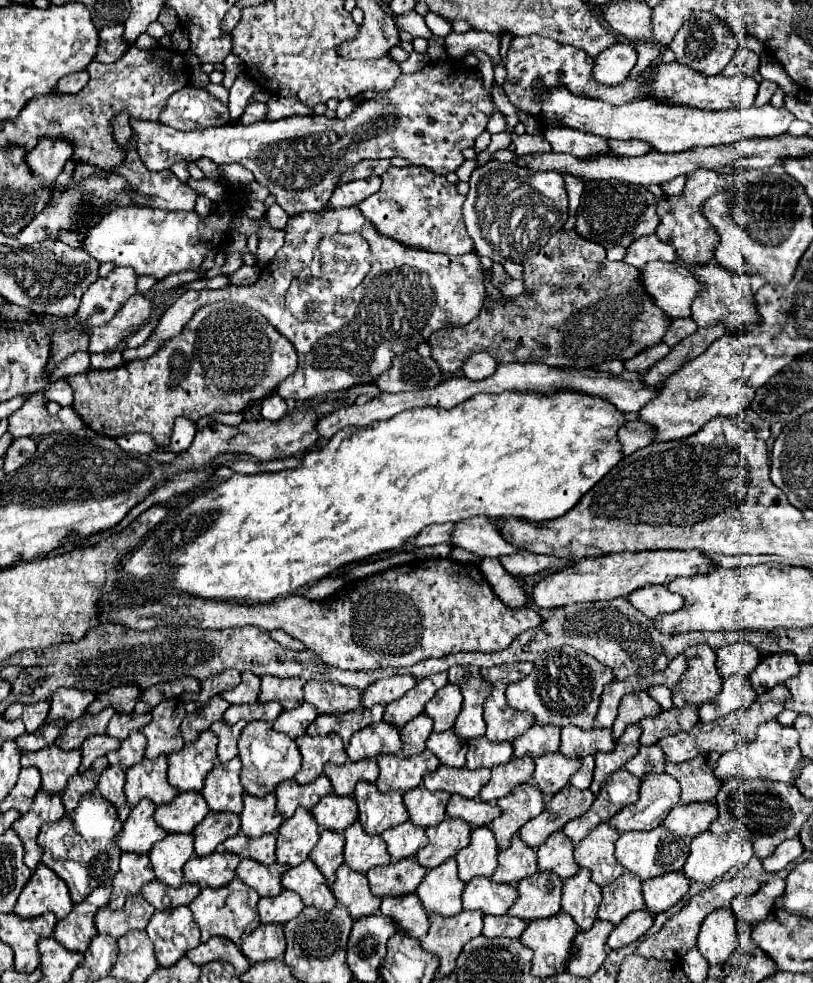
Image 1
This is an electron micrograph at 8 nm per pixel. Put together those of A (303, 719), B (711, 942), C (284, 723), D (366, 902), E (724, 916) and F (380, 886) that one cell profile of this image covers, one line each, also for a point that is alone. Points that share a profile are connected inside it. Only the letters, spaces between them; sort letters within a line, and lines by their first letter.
A C
B E
D
F

